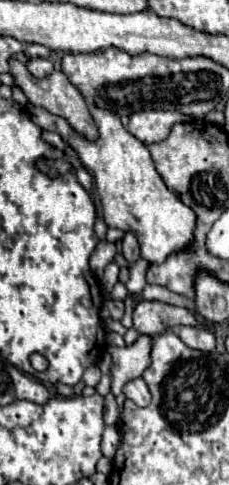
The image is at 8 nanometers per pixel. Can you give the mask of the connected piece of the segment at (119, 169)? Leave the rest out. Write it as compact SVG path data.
M29 107L29 117L35 125L45 131L59 133L67 141L75 143L75 151L79 153L81 163L95 177L95 185L103 203L105 223L109 227L133 233L141 245L141 259L145 259L149 265L161 265L169 255L189 251L193 247L193 233L197 223L195 211L167 189L153 167L149 149L123 127L115 113L103 113L103 109L93 107L91 115L99 129L99 139L93 143L77 135L65 119L55 117L47 109Z

